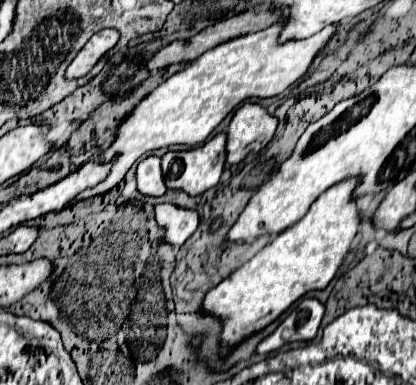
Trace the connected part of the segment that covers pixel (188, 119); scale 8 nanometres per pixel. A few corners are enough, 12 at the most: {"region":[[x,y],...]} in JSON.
{"region":[[285,20],[201,54],[135,106],[101,160],[203,144],[245,100],[285,92],[339,24],[279,38]]}

